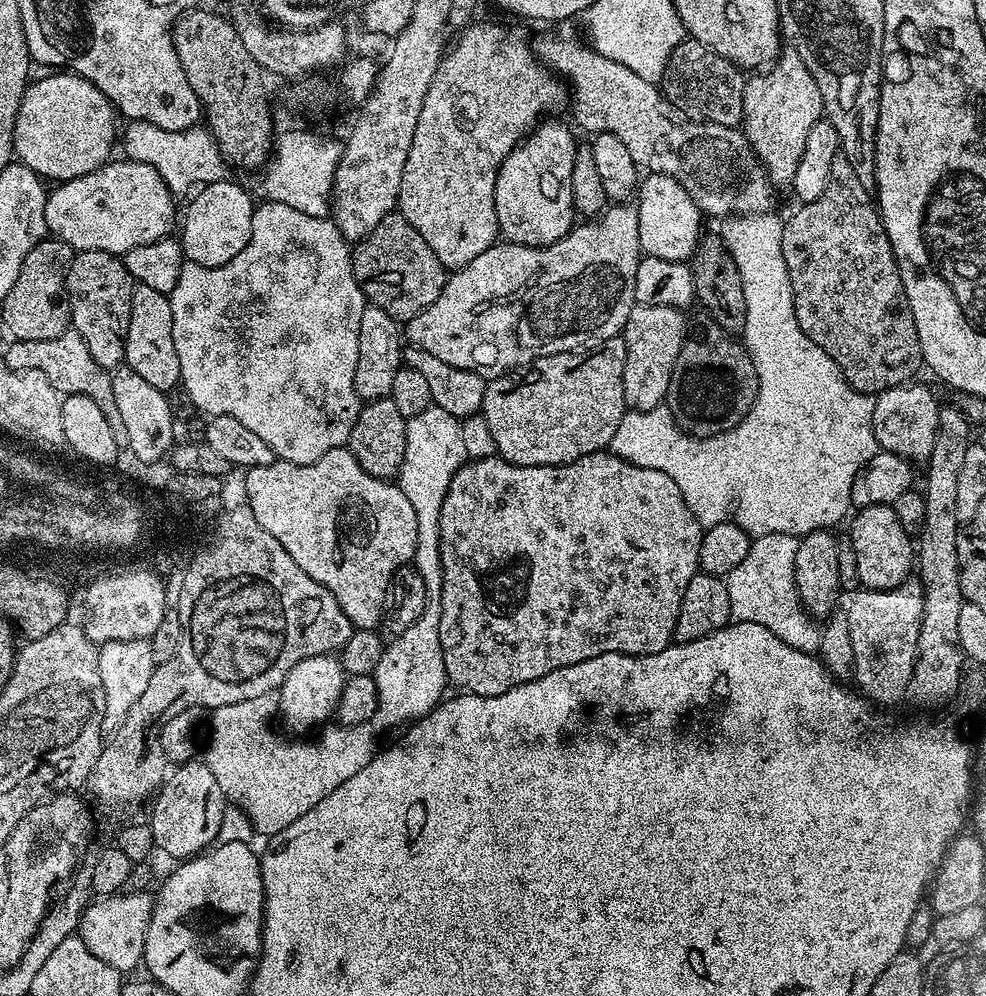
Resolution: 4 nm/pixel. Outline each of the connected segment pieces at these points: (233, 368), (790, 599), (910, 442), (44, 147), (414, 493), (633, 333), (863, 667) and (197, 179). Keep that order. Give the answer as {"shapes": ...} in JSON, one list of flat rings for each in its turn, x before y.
{"shapes":[[[269,200,261,203,252,213,250,226,250,242,242,246,242,254,230,258,217,268,198,266,185,262,182,274,178,274,178,286,170,293,172,313,174,314,174,350,178,350,178,366,180,367,180,384,190,394,194,406,209,417,233,416,246,426,246,430,254,430,266,446,270,446,273,457,291,464,309,464,322,454,335,448,343,448,350,438,350,430,361,410,362,401,354,390,354,366,358,366,358,326,362,318,362,310,366,306,364,291,352,273,352,258,349,243,344,239,331,219,322,216,302,214,302,210,294,210,294,206,286,206,282,202]],[[764,544,760,556,753,555,750,563,740,565,726,578,730,594,732,620,756,622,766,626,786,646,798,651,815,653,820,646,820,631,817,621,804,610,798,598,794,582,794,551,791,547,779,548,776,544]],[[909,382,896,388,887,388,875,397,876,405,872,415,874,438,883,451,893,452,909,462,926,462,930,450,934,450,934,438,938,434,938,414,941,405,924,384]],[[47,74,29,83,20,100,20,112,14,126,14,156,45,181,63,182,90,174,107,164,113,155,112,143,118,140,118,113,112,103,84,76,75,74]],[[435,406,422,410,422,414,417,416,407,417,408,425,406,426,406,454,402,458,402,466,400,467,400,474,398,483,402,494,406,494,406,498,410,498,410,506,414,506,414,514,418,514,418,542,416,543,416,555,414,557,414,566,418,570,418,574,422,574,422,582,426,582,426,606,424,613,418,618,418,622,414,622,406,629,405,632,393,635,390,643,385,647,384,654,378,666,372,671,372,681,376,683,378,690,378,706,376,713,372,715,365,724,359,724,353,728,347,726,335,726,336,728,325,727,317,740,304,740,308,738,300,738,297,744,283,744,282,741,276,737,276,732,272,729,272,719,277,719,278,716,278,700,275,695,269,694,266,696,259,696,258,698,246,698,246,702,234,702,230,706,222,706,215,709,210,716,210,736,212,732,212,741,208,744,208,753,203,753,202,760,210,766,210,774,214,774,214,778,218,781,218,786,222,786,222,794,225,801,229,805,237,804,238,807,244,811,246,819,252,823,252,828,260,836,271,838,279,834,282,830,286,830,286,826,290,826,290,822,294,822,298,818,302,818,302,814,306,814,306,810,310,810,314,806,318,806,318,802,322,802,322,798,326,798,326,794,330,794,330,790,338,790,338,786,342,786,342,782,346,782,346,778,352,778,354,774,358,774,358,770,362,770,362,766,366,766,366,762,370,762,376,757,378,751,378,743,376,744,376,735,379,732,384,732,387,728,396,728,399,724,407,725,409,722,415,722,421,716,428,715,441,700,445,699,446,692,444,688,449,687,448,675,446,674,446,662,442,658,442,642,440,641,440,618,442,616,442,606,440,605,440,591,442,590,442,558,440,557,440,515,442,514,442,502,446,498,446,490,450,490,450,482,454,478,454,474,461,466,463,466,469,459,466,454,466,445,462,443,462,430,460,429,460,420,457,417,446,414,446,410,437,408]],[[637,304,630,310,630,318,622,333,626,342,626,366,622,374,624,387,624,402,629,409,645,412,651,408,661,407,665,403,670,386,670,378,674,374,674,362,678,362,678,350,682,350,686,327,684,328,685,313,679,308,670,306,646,306]],[[909,578,890,590,860,590,852,597,846,613,855,687,859,695,873,705,896,704,909,695,908,684,916,665,918,630,922,626,924,587,919,579]],[[128,120,125,125,125,128,124,125,122,128,123,155,134,162,146,162,146,166,154,166,162,182,166,182,166,186,173,194,186,191,191,184,203,186,225,179,226,161,220,155,220,148,207,127,166,130,145,120]]]}

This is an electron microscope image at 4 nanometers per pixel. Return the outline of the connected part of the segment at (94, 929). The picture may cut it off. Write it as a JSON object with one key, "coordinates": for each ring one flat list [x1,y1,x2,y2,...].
{"coordinates":[[126,893,96,898,80,916,78,935,96,958,102,958,121,974,128,974,131,968,140,968,144,959,146,930,152,917,153,897,148,894]]}

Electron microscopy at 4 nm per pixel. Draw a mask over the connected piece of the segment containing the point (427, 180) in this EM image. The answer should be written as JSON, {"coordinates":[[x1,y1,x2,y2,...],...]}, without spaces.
{"coordinates":[[473,22,459,33,456,45,449,47,444,55,440,57,440,65,434,74,434,82,430,82,430,90,426,90,426,98,422,102,422,114,418,114,418,127,414,130,414,142,410,142,410,154,406,154,406,166,402,170,402,186,400,187,400,199,398,201,398,211,426,238,426,246,434,250,438,262,446,270,465,268,482,250,489,248,491,244,497,243,500,236,500,227,496,217,496,207,494,206,494,190,496,189,496,179,498,170,502,166,504,159,519,146,520,141,525,136,532,133,532,129,541,123,543,112,556,112,560,107,567,105,570,100,570,92,565,81,561,77,551,73,539,60,531,47,524,45,524,40,520,36,515,36,512,32,507,32,500,24,479,24]]}

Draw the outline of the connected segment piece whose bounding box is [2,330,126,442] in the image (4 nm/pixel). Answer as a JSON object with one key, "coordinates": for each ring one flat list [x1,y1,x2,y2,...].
{"coordinates":[[75,330,63,332,58,338,45,340,12,340,9,348,2,352,2,358,14,370,42,370,46,378,61,394,73,396,82,394,86,398,94,398,102,414,106,414,106,422,110,422,110,430,114,430,114,438,124,440,126,426,122,426,122,414,118,414,118,406,114,402,114,386,109,369,98,366,90,354,90,346,82,342]]}

